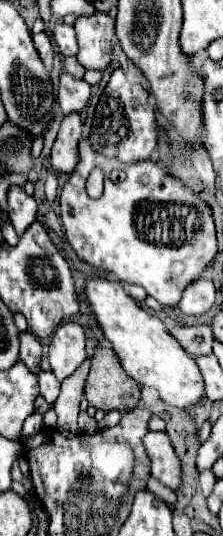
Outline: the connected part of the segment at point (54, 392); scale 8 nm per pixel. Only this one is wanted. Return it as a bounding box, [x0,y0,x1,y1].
[38,371,60,405]

